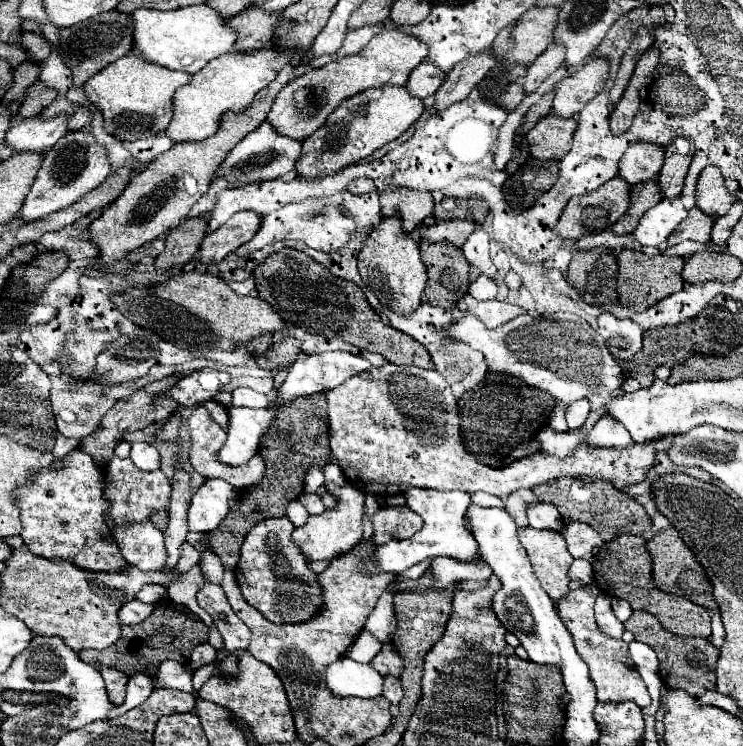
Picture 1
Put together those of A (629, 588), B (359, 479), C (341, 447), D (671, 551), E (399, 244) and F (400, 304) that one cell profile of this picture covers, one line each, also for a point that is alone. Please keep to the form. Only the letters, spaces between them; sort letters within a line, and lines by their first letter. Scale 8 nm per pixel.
A
B C
D
E F

